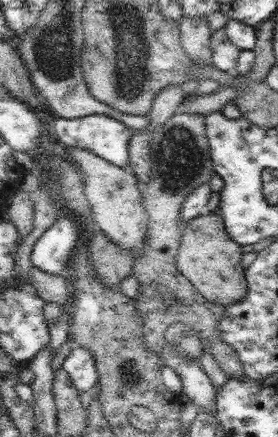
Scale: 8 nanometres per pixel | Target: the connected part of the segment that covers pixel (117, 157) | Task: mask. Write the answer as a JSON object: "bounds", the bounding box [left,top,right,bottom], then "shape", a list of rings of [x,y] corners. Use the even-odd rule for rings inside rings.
{"bounds":[51,114,134,171],"shape":[[[91,114],[77,119],[53,117],[51,122],[52,133],[61,148],[65,150],[70,147],[86,149],[92,151],[92,153],[95,153],[98,157],[102,157],[102,159],[114,163],[115,166],[131,171],[129,167],[128,143],[130,139],[132,139],[134,131],[124,122],[105,114]]]}

